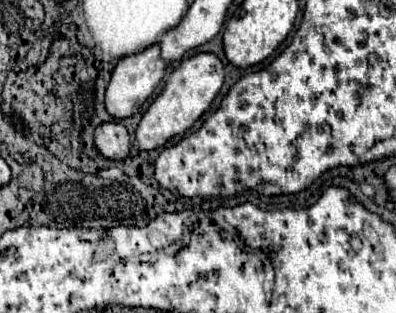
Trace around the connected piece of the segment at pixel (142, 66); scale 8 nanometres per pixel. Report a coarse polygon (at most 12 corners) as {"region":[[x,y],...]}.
{"region":[[159,46],[119,60],[105,108],[129,118],[165,74]]}

